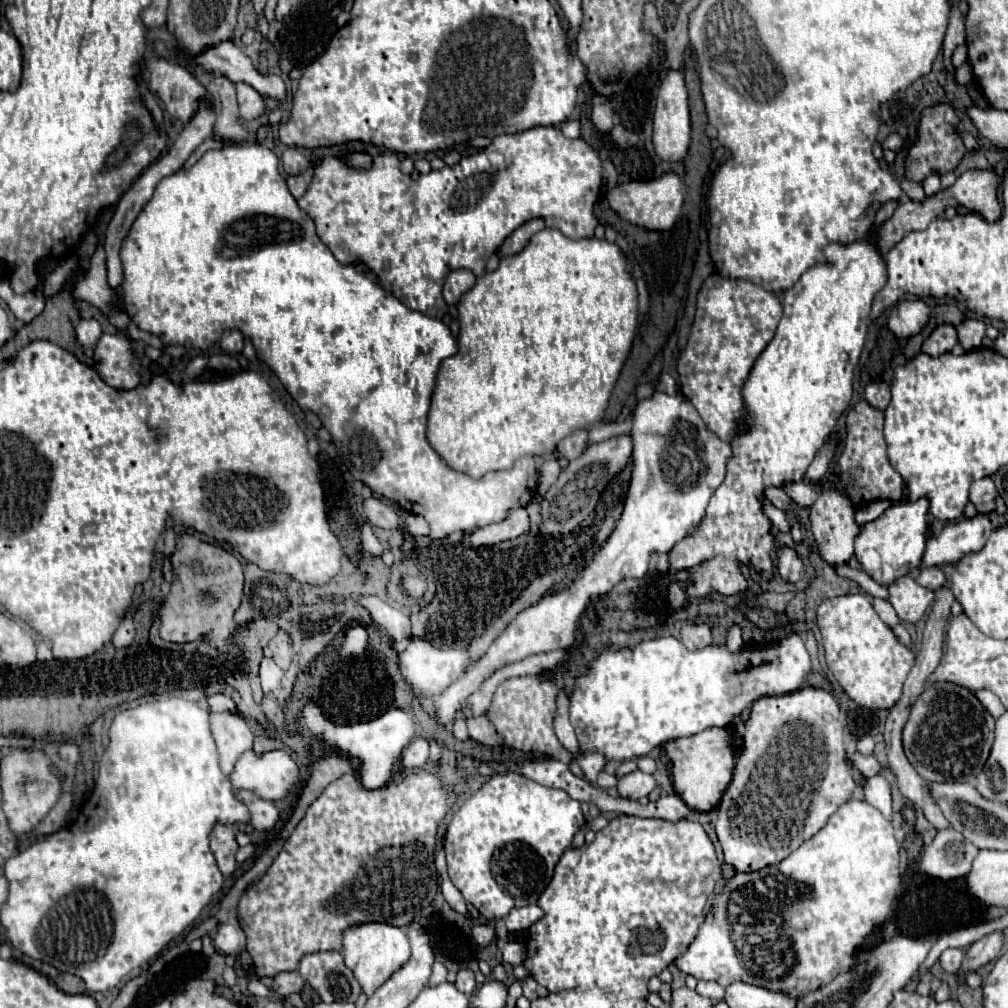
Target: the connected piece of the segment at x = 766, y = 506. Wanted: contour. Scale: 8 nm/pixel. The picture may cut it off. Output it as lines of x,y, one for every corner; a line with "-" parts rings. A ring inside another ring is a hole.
762,497
760,499
760,505
762,505
762,509
764,509
764,513
768,515
768,519
780,529
780,531
788,531
788,521
786,521
786,515
784,515
784,511
782,509
778,509
778,507
774,507
766,497

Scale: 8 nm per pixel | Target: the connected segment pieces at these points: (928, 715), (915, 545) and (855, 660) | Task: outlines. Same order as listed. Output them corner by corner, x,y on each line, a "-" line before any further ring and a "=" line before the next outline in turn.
932,683
916,699
902,731
902,745
908,761
928,781
968,781
976,777
992,747
994,717
984,709
970,689
954,683
=
920,497
918,501
902,499
890,505
878,519
860,527
860,535
856,537
854,543
856,559
874,581
888,587
892,581
918,571
926,549
926,529
928,529
926,515
928,499
924,497
=
856,593
824,599
818,607
818,627
828,669
858,707
878,711
892,707
900,699
904,679
914,665
914,653
882,623
866,595

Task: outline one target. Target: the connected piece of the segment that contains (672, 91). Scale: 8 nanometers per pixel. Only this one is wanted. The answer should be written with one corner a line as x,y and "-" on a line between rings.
668,71
656,99
656,111
654,111
654,135
652,143
656,149
656,155
664,161
682,161
686,157
688,145
690,145
690,113
688,113
688,93
684,85
684,75
680,71

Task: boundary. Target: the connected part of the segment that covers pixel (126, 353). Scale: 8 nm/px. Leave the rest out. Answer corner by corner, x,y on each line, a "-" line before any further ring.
104,333
94,349
94,361
100,377
118,389
132,389
140,383
138,357
134,355
130,339
124,335

